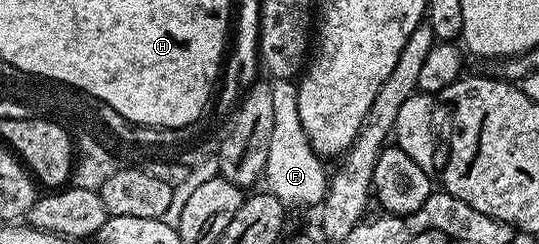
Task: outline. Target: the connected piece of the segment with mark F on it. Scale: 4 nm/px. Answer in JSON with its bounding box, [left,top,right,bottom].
[264,81,328,207]

